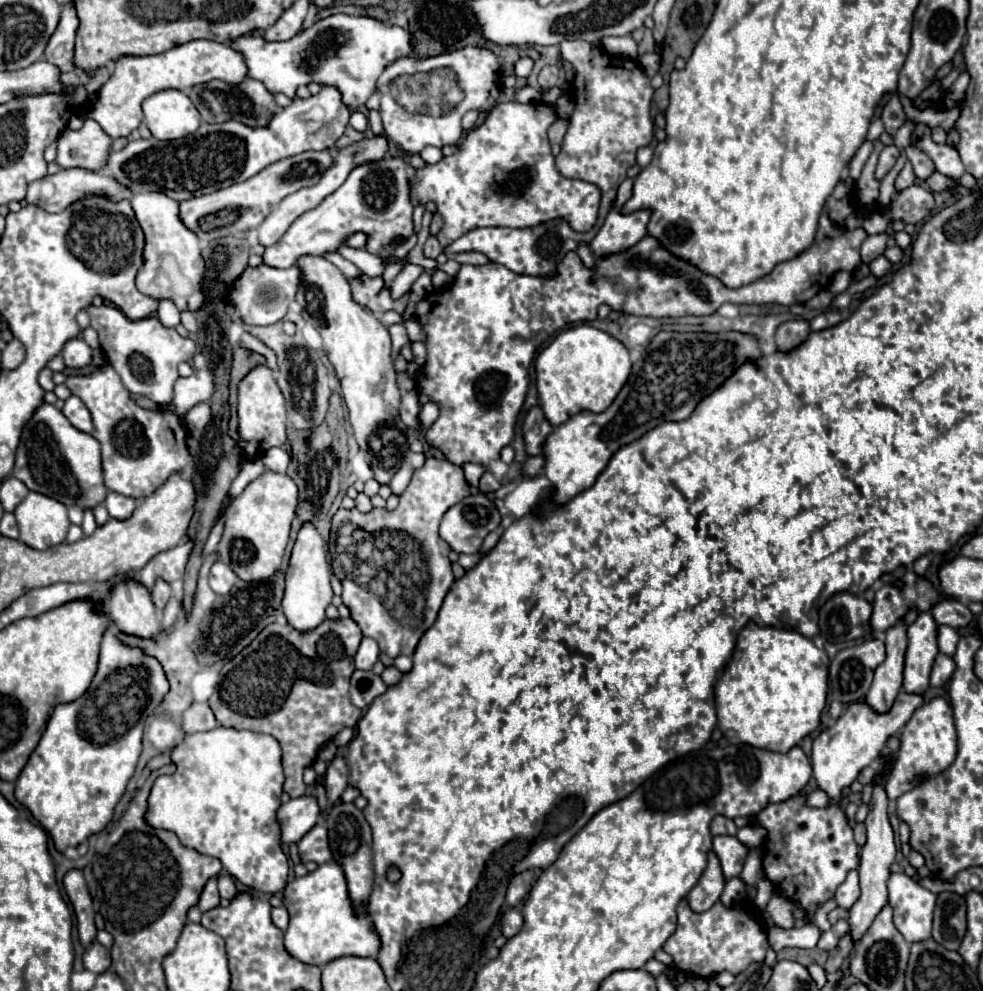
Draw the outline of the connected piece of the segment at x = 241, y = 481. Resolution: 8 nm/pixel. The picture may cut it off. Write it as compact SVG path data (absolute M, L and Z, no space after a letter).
M246 460L244 464L242 464L242 470L240 470L240 474L238 474L238 478L232 482L232 486L230 486L230 496L234 498L234 496L238 496L254 478L258 478L262 472L266 470L266 466L262 464L262 460Z

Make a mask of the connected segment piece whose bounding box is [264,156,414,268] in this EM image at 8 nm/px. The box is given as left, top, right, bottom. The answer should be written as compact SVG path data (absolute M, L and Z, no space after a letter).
M386 156L380 162L362 164L350 172L348 180L334 194L322 200L316 208L302 214L274 246L266 248L264 264L274 268L296 266L298 258L306 254L320 256L324 252L334 252L344 244L344 238L348 234L358 230L368 234L368 252L388 256L394 250L392 240L398 234L408 238L414 230L414 204L410 202L408 192L408 164L402 158Z

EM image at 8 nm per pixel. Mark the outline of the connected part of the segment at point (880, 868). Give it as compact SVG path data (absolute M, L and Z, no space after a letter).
M874 782L872 786L872 800L870 800L870 812L866 818L866 834L868 834L868 842L864 844L862 852L860 852L860 898L858 902L850 908L850 932L854 936L854 940L858 942L862 938L862 934L870 928L870 924L874 922L874 918L878 916L878 912L888 904L888 890L886 890L886 882L890 876L890 864L896 858L896 844L894 844L894 830L888 818L888 806L890 800L886 796L886 784L882 782Z

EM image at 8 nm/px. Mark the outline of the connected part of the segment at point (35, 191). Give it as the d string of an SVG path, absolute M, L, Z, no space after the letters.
M72 168L72 170L60 170L54 176L46 176L38 182L32 182L28 186L28 196L26 202L32 206L40 206L46 212L62 212L66 206L70 206L72 202L90 196L90 194L104 194L110 200L122 200L128 198L128 190L122 188L114 178L110 178L108 174L102 172L90 172L90 170L82 170L82 168Z

